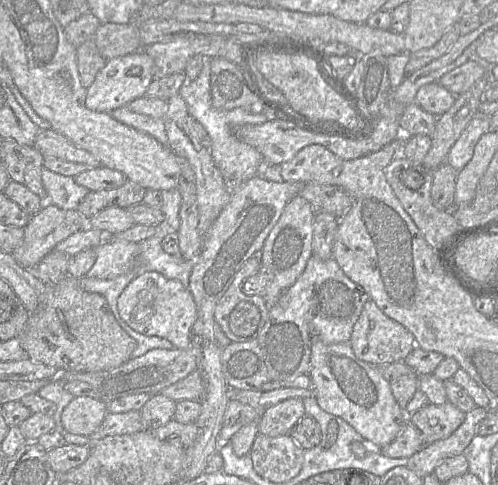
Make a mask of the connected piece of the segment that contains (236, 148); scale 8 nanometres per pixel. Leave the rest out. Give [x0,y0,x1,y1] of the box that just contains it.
[179,56,268,189]

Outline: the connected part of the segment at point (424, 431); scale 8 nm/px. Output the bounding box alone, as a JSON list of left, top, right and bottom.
[408,402,465,446]

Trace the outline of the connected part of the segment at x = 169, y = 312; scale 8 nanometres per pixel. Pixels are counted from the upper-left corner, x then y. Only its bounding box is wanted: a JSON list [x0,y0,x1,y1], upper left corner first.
[117,272,197,349]

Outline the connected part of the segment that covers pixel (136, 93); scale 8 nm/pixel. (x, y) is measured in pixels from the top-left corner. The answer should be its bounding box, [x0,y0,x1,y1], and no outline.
[86,51,153,112]

